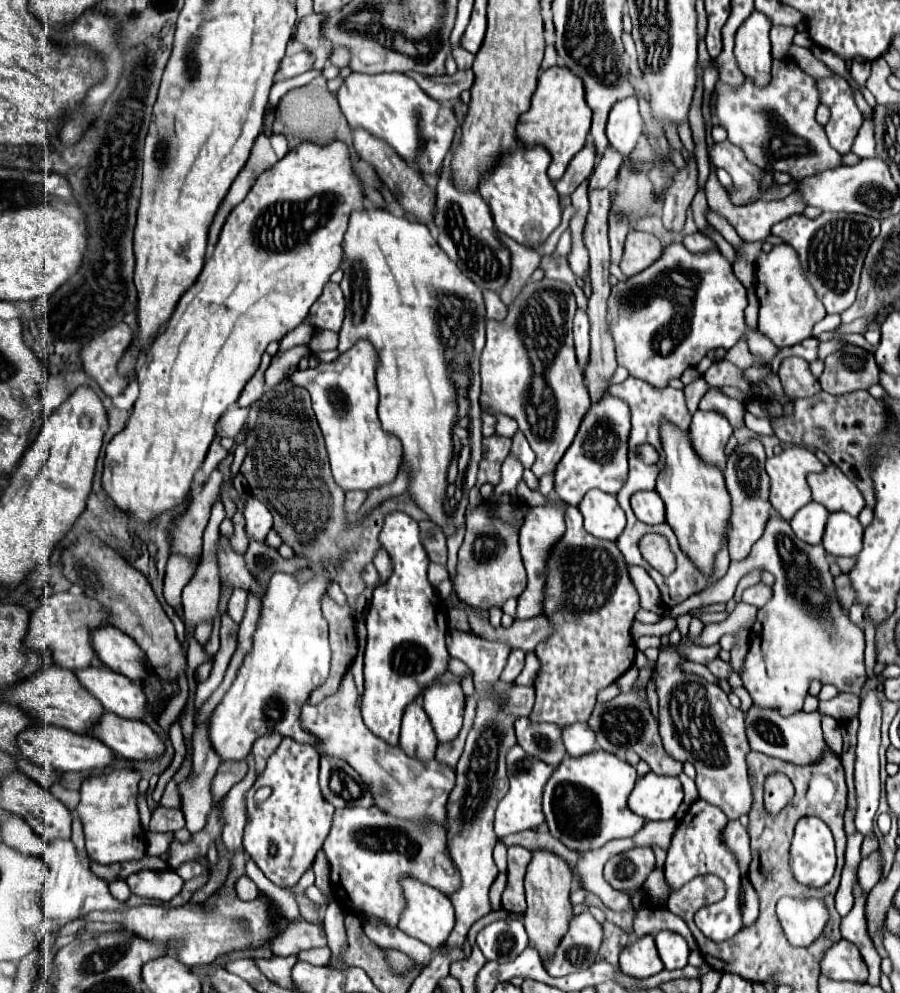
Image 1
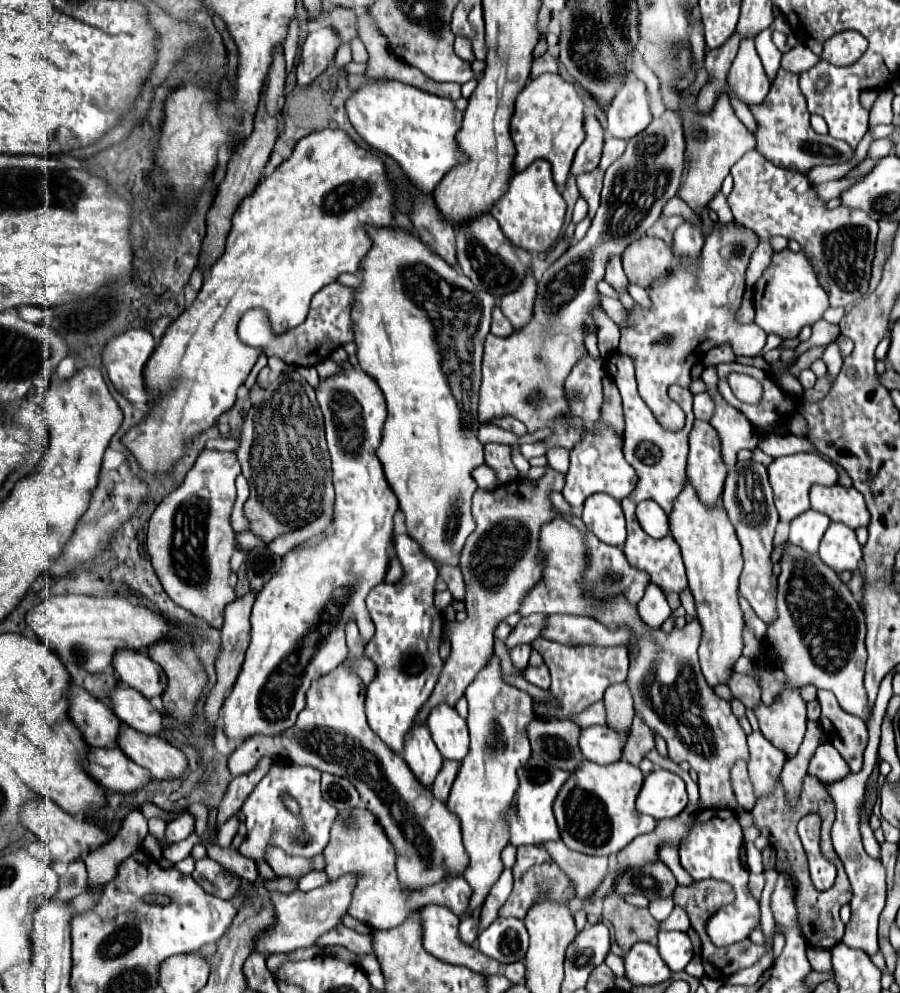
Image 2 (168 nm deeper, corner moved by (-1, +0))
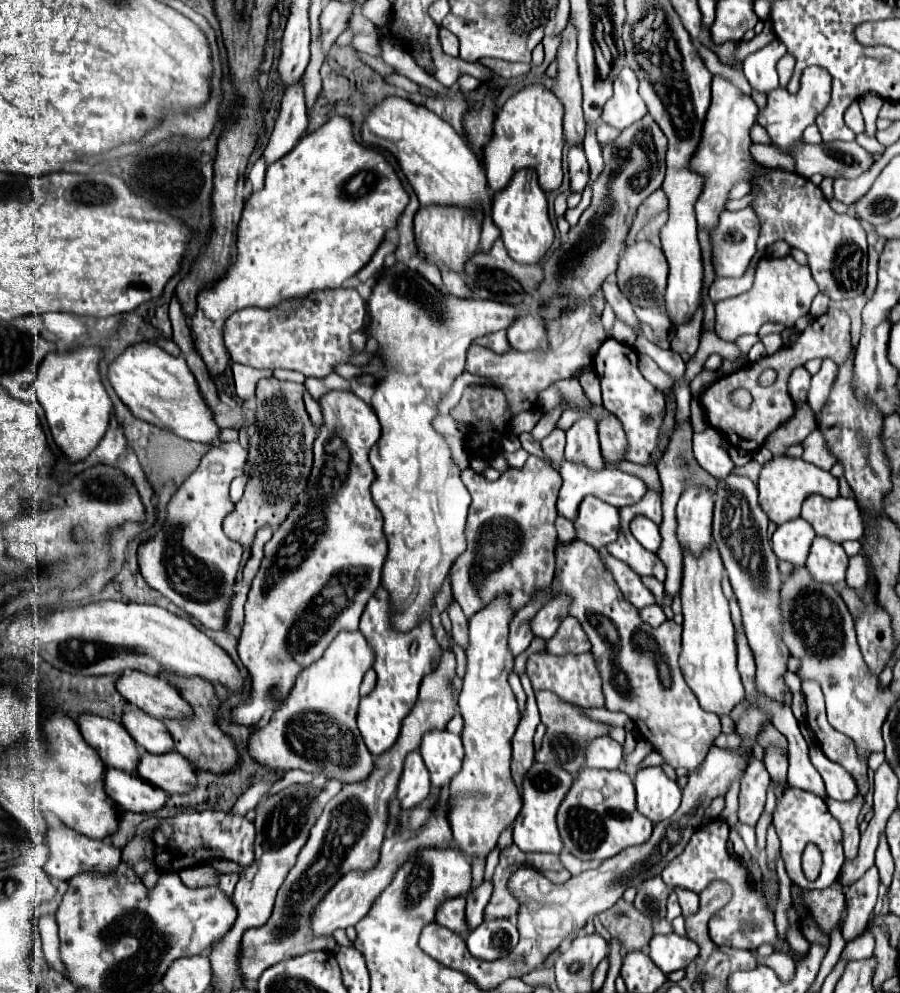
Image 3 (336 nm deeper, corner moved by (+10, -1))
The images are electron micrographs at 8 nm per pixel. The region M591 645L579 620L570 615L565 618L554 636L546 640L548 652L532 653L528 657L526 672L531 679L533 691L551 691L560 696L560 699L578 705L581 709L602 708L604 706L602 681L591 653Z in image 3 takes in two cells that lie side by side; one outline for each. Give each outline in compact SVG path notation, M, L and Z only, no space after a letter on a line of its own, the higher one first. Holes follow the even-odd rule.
M570 615L561 622L554 636L546 640L547 651L556 655L590 652L591 645L579 620Z
M550 652L532 653L526 662L526 672L533 691L546 690L573 705L583 708L602 708L604 697L599 670L592 653L556 655Z

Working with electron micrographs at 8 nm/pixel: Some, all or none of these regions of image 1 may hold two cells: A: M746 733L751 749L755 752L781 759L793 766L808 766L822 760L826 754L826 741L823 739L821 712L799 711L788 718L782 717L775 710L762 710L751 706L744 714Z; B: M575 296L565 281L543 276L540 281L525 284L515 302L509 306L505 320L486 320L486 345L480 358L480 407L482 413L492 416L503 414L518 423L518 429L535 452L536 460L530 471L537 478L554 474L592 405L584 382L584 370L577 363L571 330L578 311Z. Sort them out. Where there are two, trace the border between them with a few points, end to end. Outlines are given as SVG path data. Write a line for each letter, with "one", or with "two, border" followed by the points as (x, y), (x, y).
A: one
B: one

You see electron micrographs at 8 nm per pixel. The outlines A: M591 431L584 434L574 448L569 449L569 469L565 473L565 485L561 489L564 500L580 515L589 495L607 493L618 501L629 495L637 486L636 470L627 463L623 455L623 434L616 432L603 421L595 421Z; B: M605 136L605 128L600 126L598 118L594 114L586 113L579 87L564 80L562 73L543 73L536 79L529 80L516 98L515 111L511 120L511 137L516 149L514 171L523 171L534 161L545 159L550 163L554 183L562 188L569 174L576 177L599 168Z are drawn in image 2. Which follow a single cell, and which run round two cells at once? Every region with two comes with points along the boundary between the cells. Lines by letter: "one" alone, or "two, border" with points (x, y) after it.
A: one
B: two, border (586, 113), (583, 122), (585, 136), (572, 157), (570, 173)

